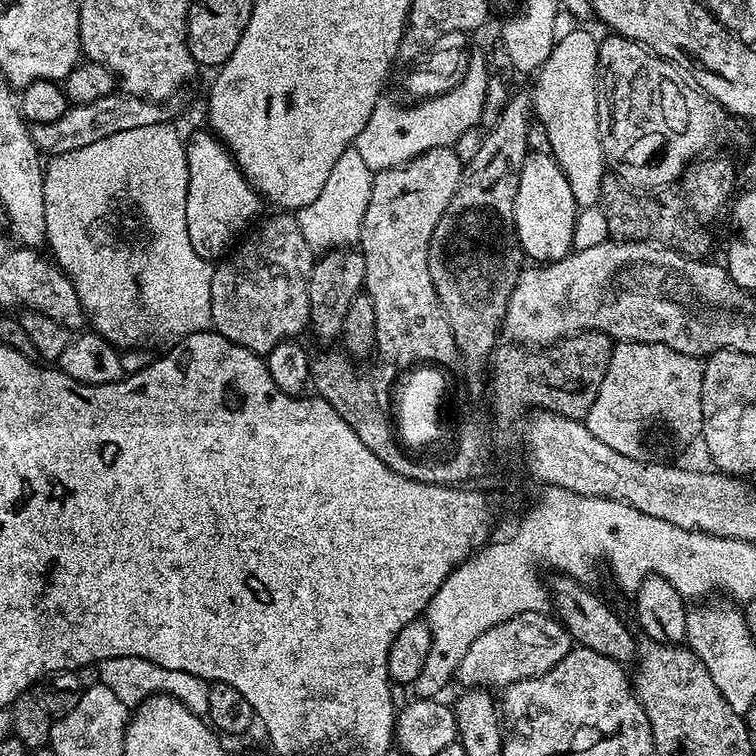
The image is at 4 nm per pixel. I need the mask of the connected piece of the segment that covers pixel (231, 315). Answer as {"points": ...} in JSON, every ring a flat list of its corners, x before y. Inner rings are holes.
{"points":[[276,215,280,216,270,217,257,232,249,231,239,241,235,251,213,267,210,282,212,328,223,334,232,344,242,346,263,357,267,357,268,352,274,350,274,346,278,346,284,340,296,340,299,332,303,328,307,329,310,324,308,283,312,273,314,253,306,238,302,238,295,215]]}

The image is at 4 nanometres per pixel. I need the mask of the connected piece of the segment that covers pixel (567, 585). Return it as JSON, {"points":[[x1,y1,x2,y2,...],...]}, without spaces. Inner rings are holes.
{"points":[[561,575,560,580,550,584,550,604,561,624,581,648,589,648,606,658,610,658,621,666,628,666,638,655,638,640,632,637,632,632,599,600,581,581]]}

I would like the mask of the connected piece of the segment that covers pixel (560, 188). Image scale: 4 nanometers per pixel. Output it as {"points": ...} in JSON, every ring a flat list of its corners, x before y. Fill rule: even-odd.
{"points":[[533,151,522,162,511,227,514,240,532,262,560,260,573,251,578,207,566,174,551,154],[517,240,517,241,516,241]]}

